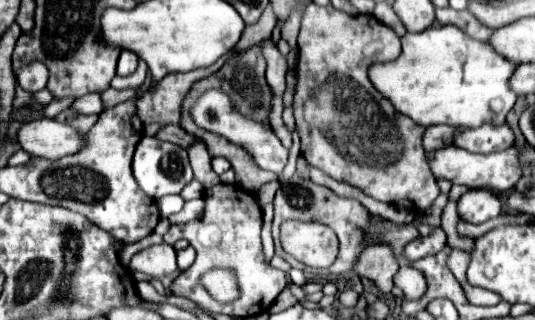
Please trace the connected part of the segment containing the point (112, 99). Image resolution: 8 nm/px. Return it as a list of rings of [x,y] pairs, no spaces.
[[[108,88],[108,90],[104,90],[100,96],[102,96],[106,108],[112,108],[112,106],[116,106],[116,104],[120,104],[120,102],[126,102],[126,100],[136,98],[136,96],[138,96],[138,90],[132,90],[132,88],[126,88],[126,90]]]

